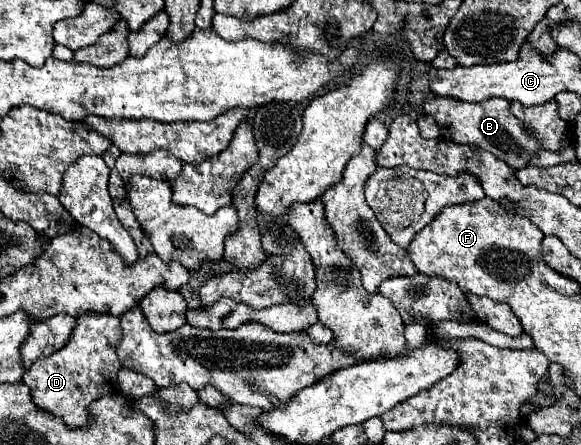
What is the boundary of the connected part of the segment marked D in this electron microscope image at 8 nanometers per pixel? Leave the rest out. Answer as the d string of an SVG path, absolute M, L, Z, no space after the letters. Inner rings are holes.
M82 313L76 317L76 327L70 341L54 355L40 357L22 377L32 391L34 403L44 411L62 417L68 427L86 425L90 419L88 405L92 401L102 395L120 393L118 371L122 365L116 355L116 343L120 335L120 319L110 313Z

